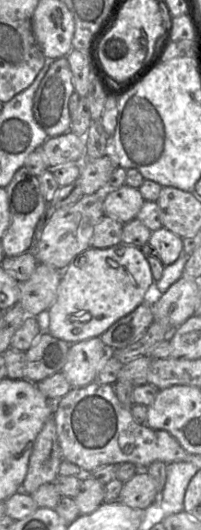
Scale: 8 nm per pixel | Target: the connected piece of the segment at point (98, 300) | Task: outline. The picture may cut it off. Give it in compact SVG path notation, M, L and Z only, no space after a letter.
M124 243L108 248L89 247L78 254L62 271L56 299L45 314L45 330L69 344L100 337L112 324L145 301L145 295L152 282L151 268L141 248Z

